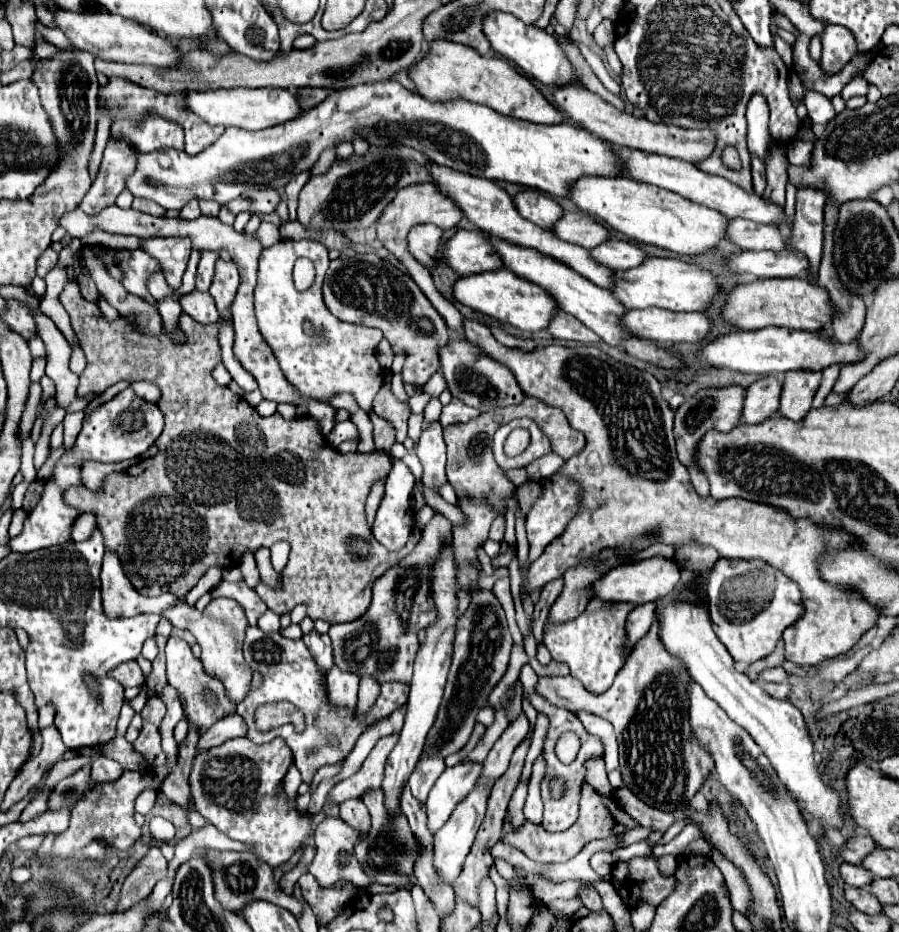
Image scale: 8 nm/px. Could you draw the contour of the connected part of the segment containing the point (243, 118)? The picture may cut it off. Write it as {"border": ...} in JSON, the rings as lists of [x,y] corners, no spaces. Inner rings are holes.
{"border":[[[213,89],[213,91],[187,91],[187,103],[193,113],[197,113],[203,121],[211,125],[223,127],[239,127],[239,129],[267,129],[273,125],[281,125],[285,121],[293,121],[301,115],[299,99],[287,89]]]}

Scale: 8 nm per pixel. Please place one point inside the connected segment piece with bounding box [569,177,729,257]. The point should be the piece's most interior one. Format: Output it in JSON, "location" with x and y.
{"location":[645,213]}

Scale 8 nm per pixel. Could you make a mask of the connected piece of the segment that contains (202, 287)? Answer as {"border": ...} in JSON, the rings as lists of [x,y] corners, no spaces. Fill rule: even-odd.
{"border":[[[203,253],[199,267],[197,267],[197,291],[207,291],[211,287],[213,281],[213,269],[215,269],[215,261],[219,259],[219,253]]]}

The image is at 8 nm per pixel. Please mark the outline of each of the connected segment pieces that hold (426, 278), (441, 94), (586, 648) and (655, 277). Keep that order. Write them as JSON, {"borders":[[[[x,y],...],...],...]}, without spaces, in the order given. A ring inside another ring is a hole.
{"borders":[[[[421,183],[421,185],[409,185],[405,189],[401,189],[401,193],[397,193],[395,201],[385,207],[385,213],[381,215],[381,221],[377,223],[377,237],[383,243],[383,247],[405,265],[405,269],[409,271],[409,275],[413,277],[413,281],[421,287],[421,291],[425,293],[425,297],[439,311],[439,315],[445,319],[447,327],[451,331],[459,333],[461,339],[465,339],[463,337],[463,315],[457,311],[457,307],[451,301],[447,301],[447,299],[441,297],[441,293],[433,285],[431,273],[419,261],[415,261],[415,257],[409,253],[407,235],[409,235],[411,227],[421,225],[421,223],[433,223],[433,225],[437,225],[441,229],[453,229],[453,227],[457,227],[461,223],[463,217],[465,217],[463,211],[447,195],[443,195],[435,183]]],[[[433,41],[429,47],[431,49],[427,57],[411,65],[411,71],[409,71],[421,97],[435,103],[465,99],[471,103],[487,105],[501,115],[509,115],[531,123],[557,125],[565,121],[563,113],[557,107],[553,107],[541,95],[541,91],[525,75],[521,75],[507,59],[483,57],[475,49],[469,49],[467,45],[457,45],[451,41]]],[[[597,597],[593,599],[593,605],[587,605],[587,609],[577,619],[565,623],[547,623],[543,645],[551,651],[555,661],[569,665],[571,677],[581,681],[589,693],[601,695],[613,685],[615,675],[625,665],[627,655],[625,621],[633,607],[635,607],[633,603],[603,601]]],[[[651,257],[637,269],[617,271],[617,285],[613,293],[627,309],[661,307],[669,311],[705,311],[719,293],[719,287],[721,285],[711,271],[705,271],[693,263]]]]}

